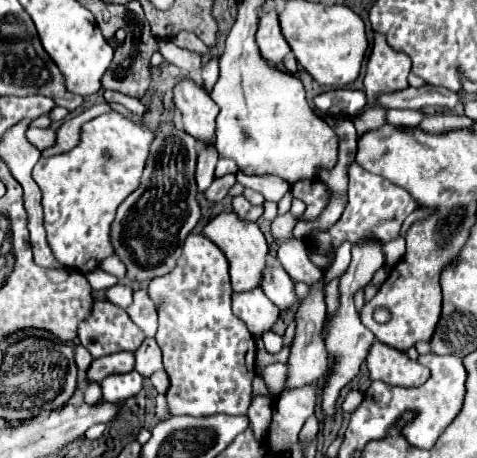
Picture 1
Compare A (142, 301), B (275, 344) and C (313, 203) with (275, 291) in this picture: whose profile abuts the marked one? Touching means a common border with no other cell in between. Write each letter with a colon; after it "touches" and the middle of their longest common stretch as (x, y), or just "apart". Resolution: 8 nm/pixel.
A: apart
B: apart
C: apart

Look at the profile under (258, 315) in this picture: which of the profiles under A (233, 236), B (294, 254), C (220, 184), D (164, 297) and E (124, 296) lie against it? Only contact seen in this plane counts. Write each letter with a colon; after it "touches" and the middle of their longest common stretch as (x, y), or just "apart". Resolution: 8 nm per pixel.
A: touches (246, 291)
B: apart
C: apart
D: touches (240, 318)
E: apart

